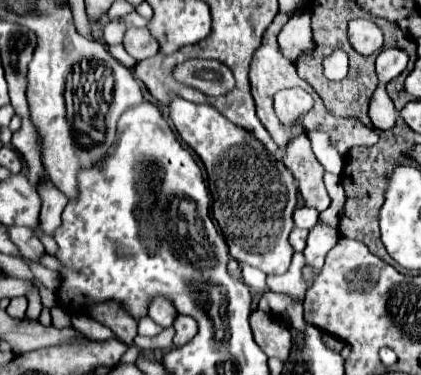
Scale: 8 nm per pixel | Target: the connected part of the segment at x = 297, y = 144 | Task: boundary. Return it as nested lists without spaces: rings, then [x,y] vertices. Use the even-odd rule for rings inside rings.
[[[297,134],[289,140],[285,154],[283,154],[283,164],[293,172],[293,178],[297,180],[299,190],[305,198],[305,204],[309,208],[323,212],[331,202],[323,186],[325,170],[313,156],[309,138],[305,134]]]

